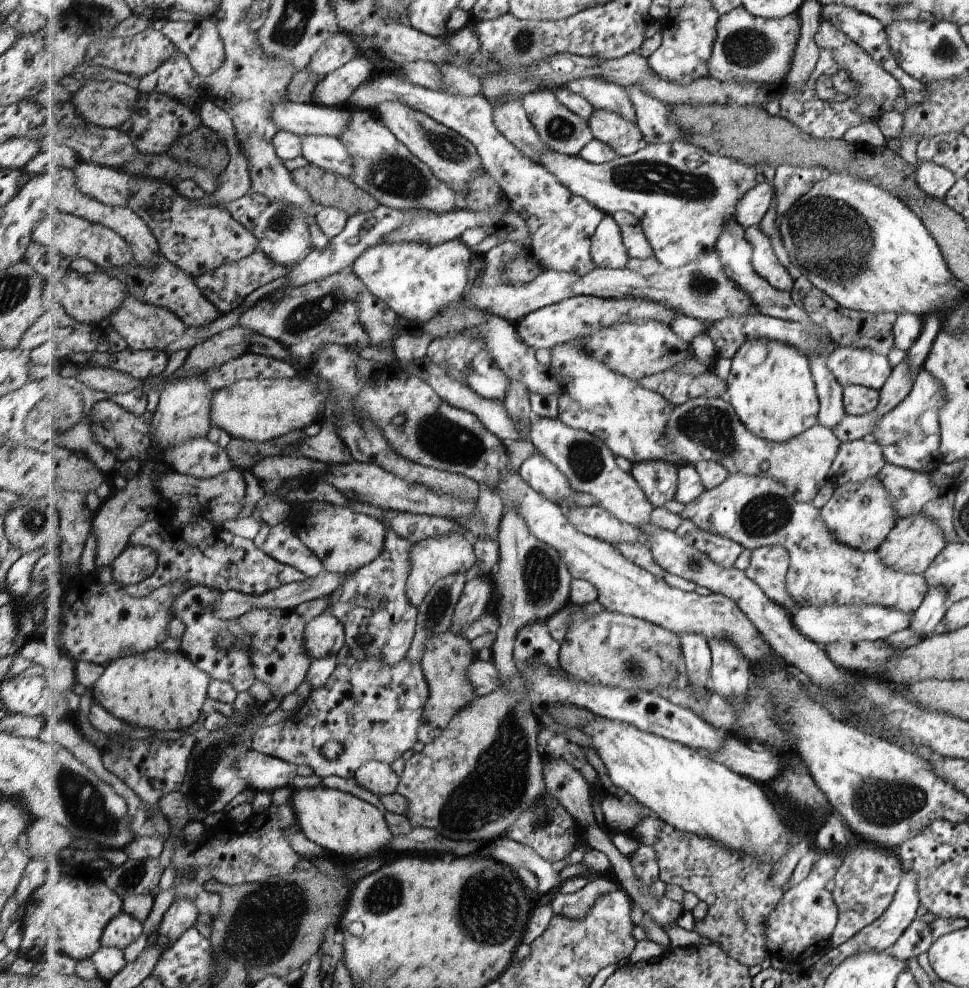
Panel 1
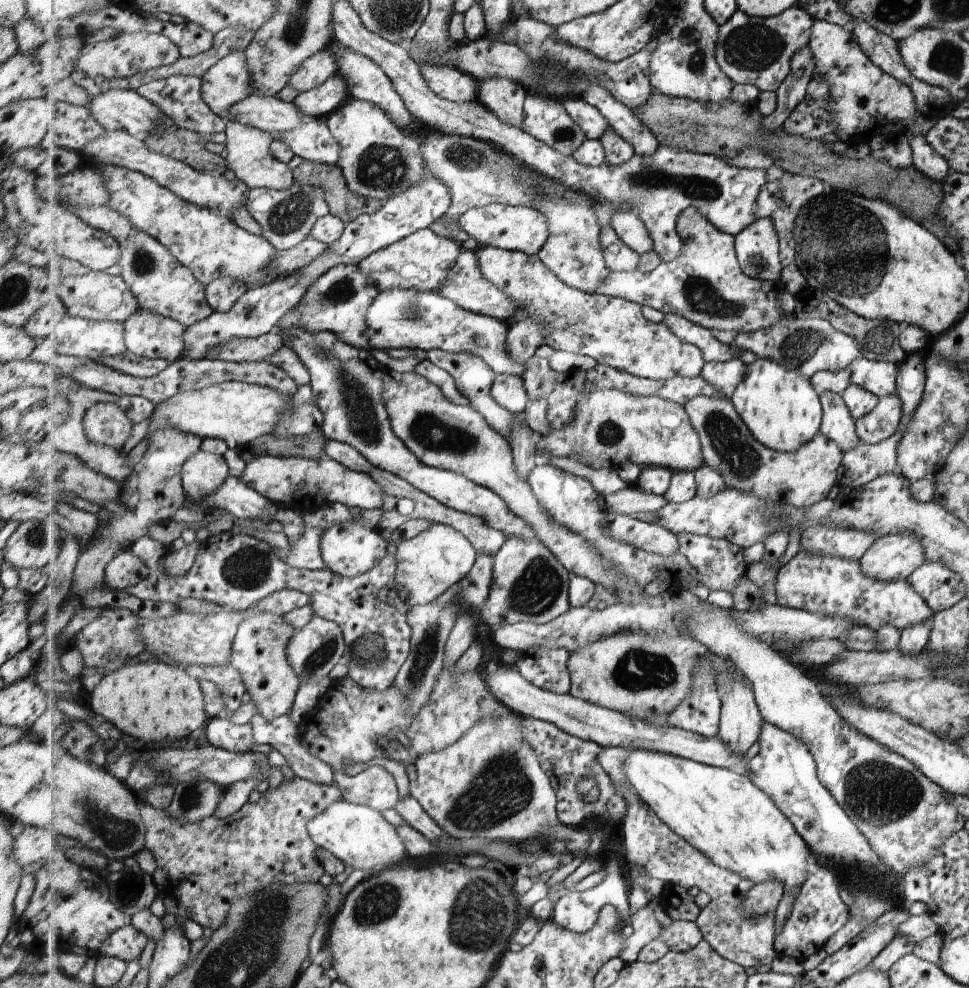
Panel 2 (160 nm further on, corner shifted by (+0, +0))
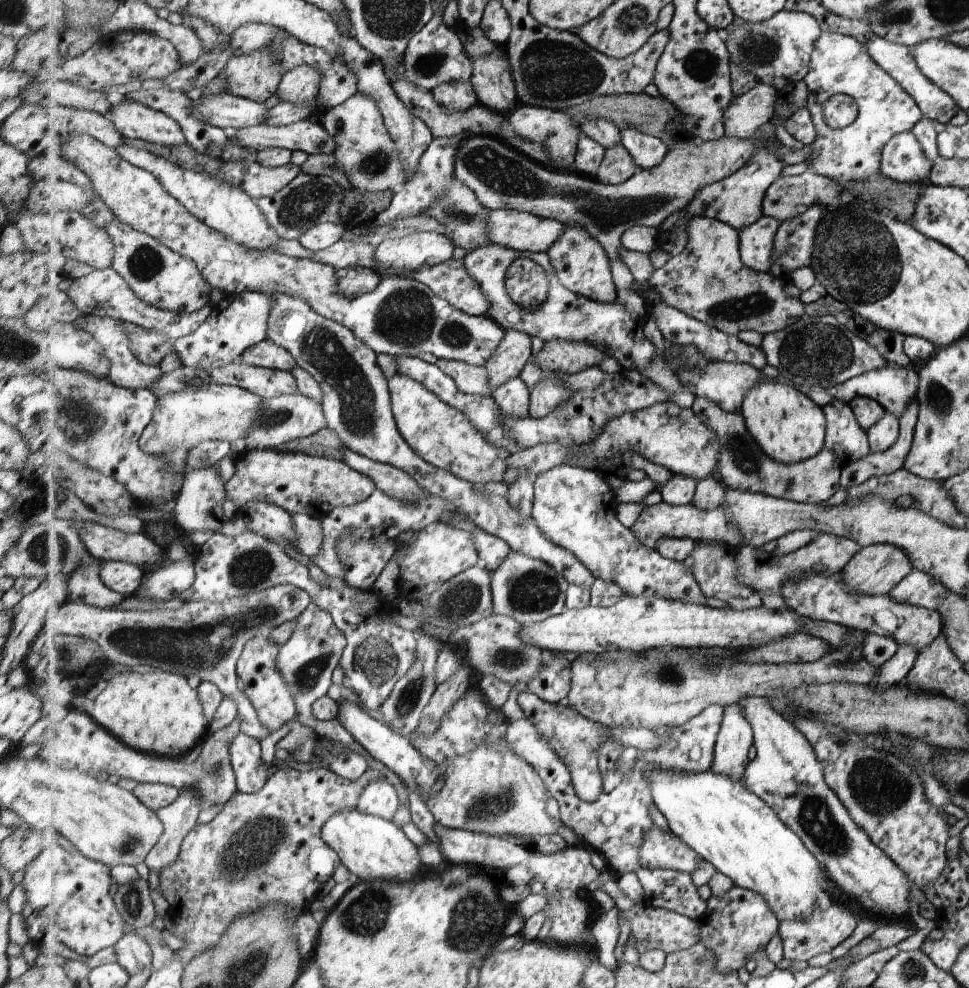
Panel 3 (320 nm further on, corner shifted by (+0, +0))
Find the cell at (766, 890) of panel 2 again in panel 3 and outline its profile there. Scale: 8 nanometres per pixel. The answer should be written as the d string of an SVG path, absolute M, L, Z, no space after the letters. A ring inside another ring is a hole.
M735 887L721 898L712 896L707 904L707 912L699 921L703 930L702 942L715 952L719 972L741 970L757 952L767 948L779 931L780 923L771 904L759 892Z

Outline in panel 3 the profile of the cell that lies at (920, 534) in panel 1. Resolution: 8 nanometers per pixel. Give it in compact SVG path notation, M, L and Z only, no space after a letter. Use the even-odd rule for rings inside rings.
M873 544L863 547L842 572L843 582L850 594L878 596L890 594L891 588L894 588L905 576L910 575L911 571L910 558L901 548L895 548L891 544Z

